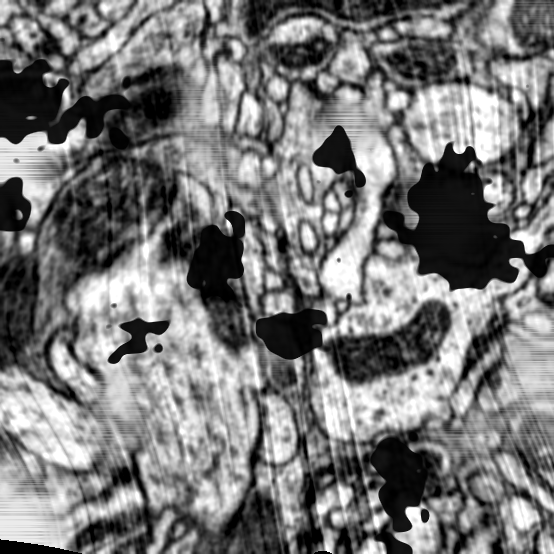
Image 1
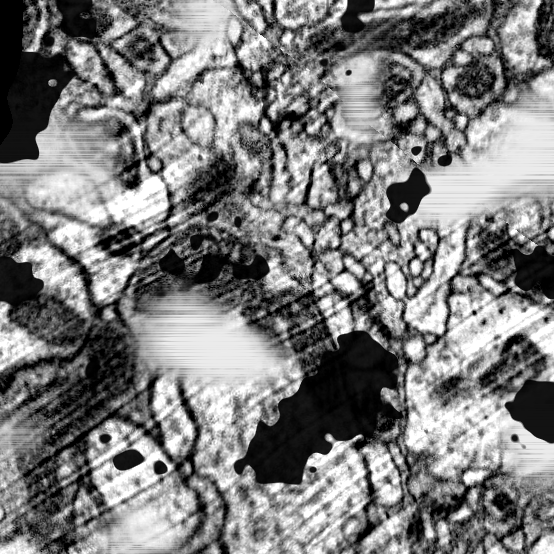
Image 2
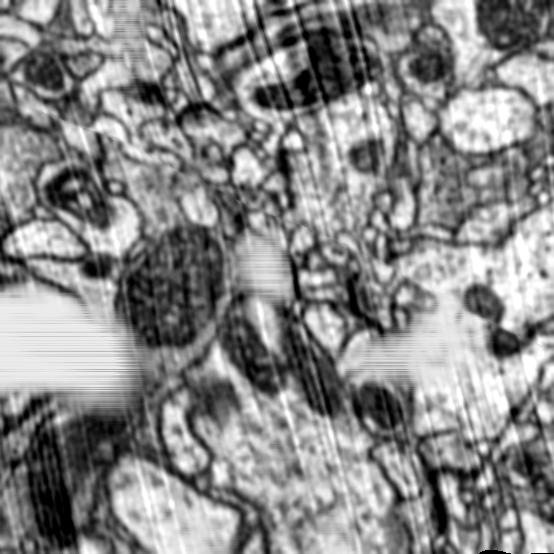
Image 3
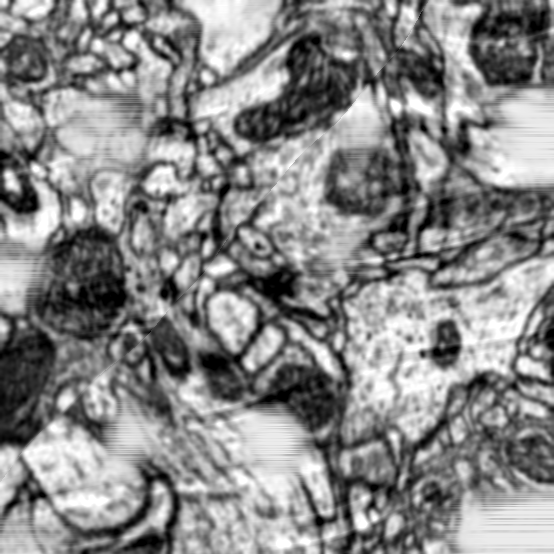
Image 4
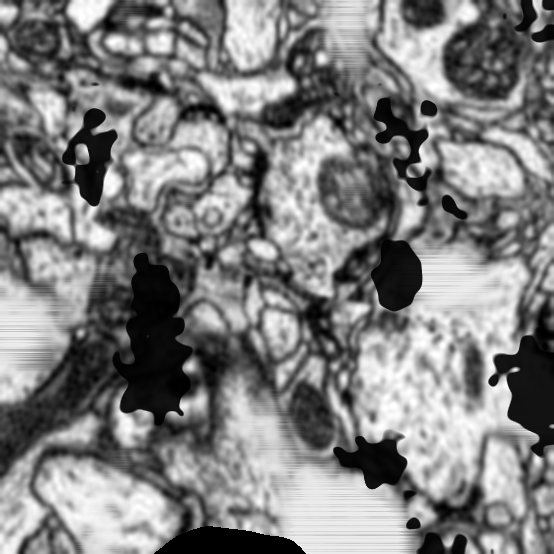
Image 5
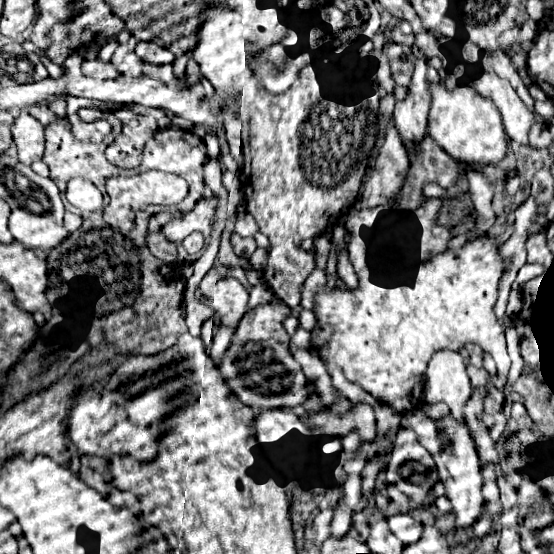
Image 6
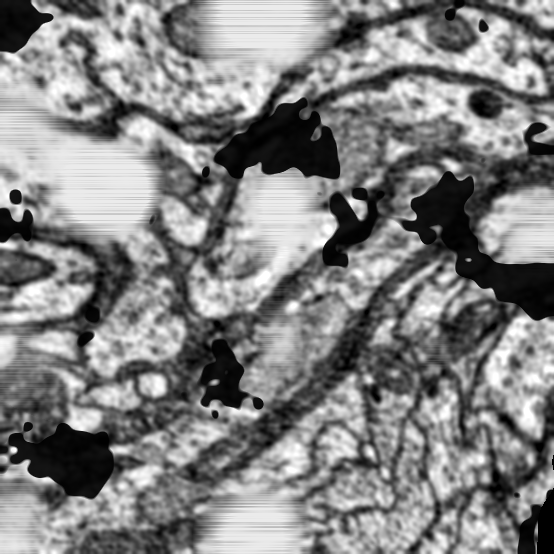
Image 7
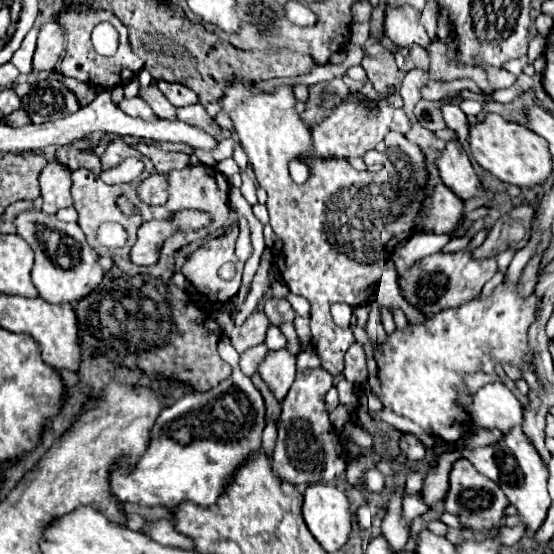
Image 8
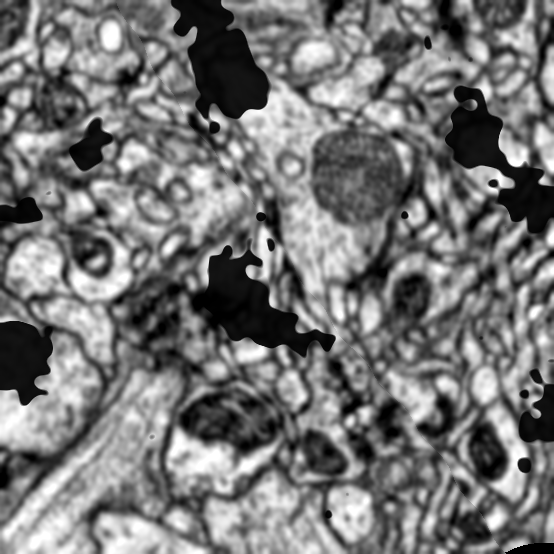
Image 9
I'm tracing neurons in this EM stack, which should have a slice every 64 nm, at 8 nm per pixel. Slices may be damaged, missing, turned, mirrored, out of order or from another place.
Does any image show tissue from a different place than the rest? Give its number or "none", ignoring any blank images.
7

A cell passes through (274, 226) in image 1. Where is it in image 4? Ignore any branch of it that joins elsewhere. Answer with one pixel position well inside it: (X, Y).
(257, 244)

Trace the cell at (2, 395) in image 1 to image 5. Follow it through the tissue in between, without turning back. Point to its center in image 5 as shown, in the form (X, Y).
(125, 523)

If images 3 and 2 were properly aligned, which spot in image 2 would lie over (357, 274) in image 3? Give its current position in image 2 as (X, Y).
(371, 281)

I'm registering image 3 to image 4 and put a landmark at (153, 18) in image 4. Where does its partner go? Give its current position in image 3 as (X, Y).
(144, 11)

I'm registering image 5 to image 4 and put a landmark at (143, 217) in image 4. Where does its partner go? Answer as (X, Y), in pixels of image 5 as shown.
(180, 201)

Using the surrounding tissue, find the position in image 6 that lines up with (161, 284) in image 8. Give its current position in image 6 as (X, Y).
(130, 245)

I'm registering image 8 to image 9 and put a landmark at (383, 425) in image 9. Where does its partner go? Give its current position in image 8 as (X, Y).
(361, 415)

